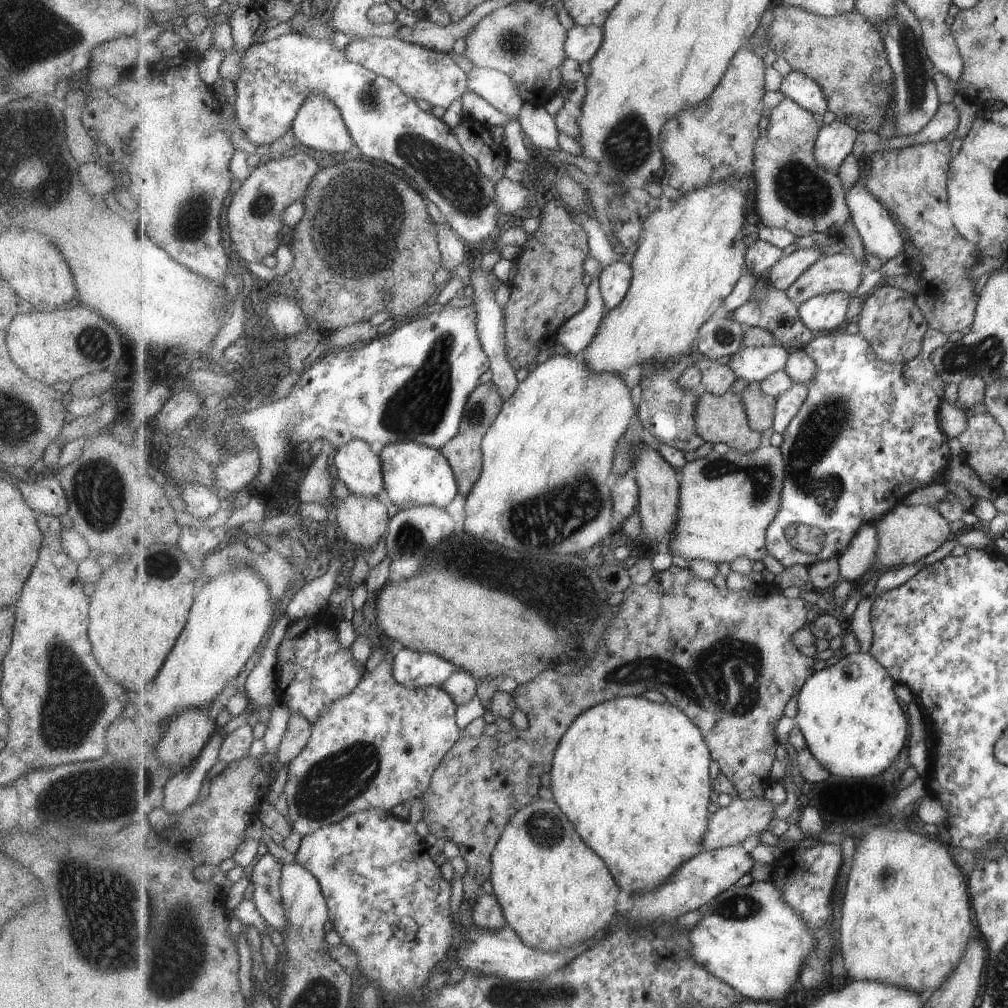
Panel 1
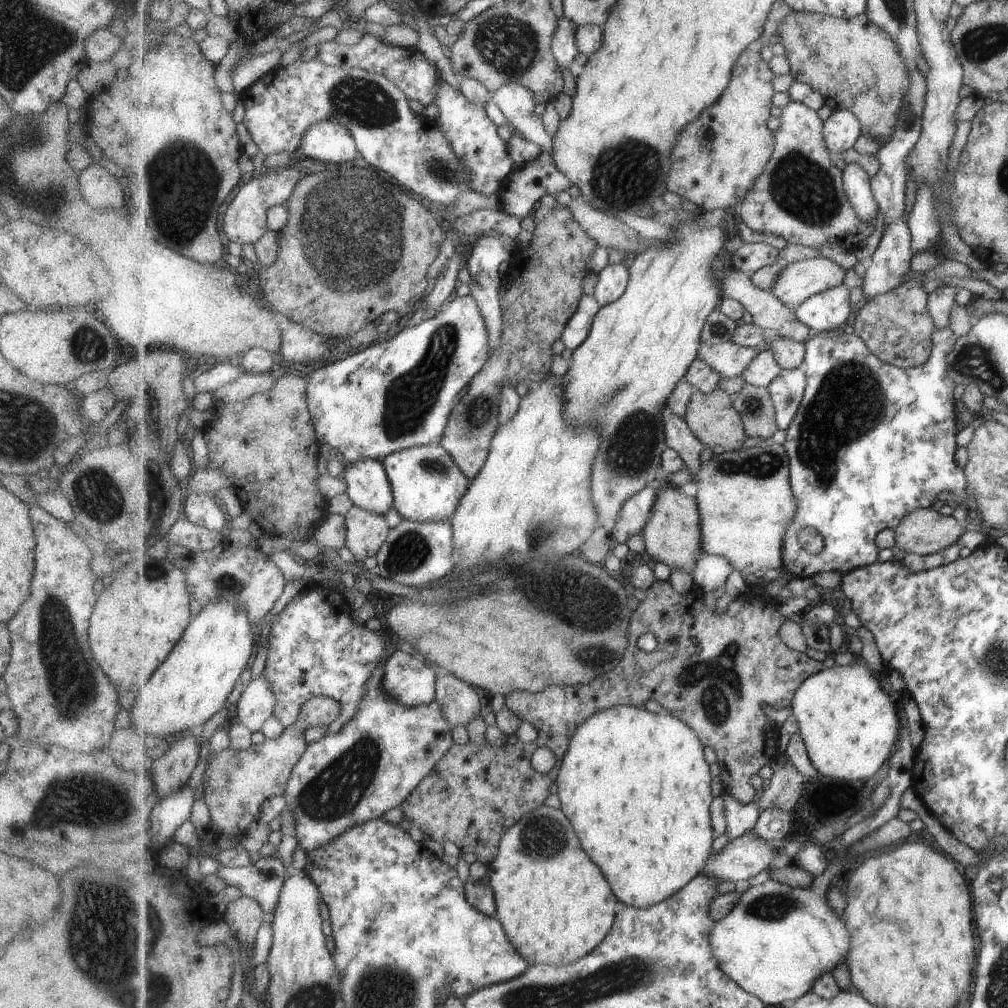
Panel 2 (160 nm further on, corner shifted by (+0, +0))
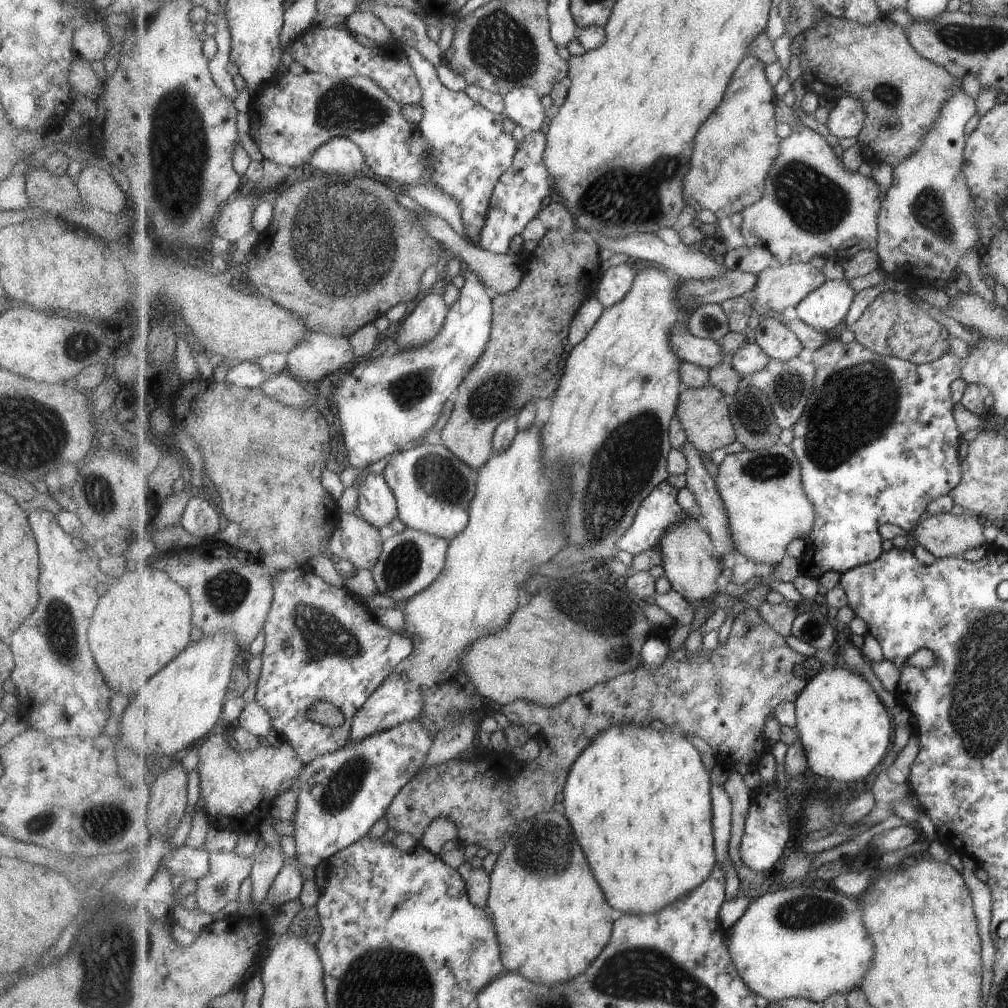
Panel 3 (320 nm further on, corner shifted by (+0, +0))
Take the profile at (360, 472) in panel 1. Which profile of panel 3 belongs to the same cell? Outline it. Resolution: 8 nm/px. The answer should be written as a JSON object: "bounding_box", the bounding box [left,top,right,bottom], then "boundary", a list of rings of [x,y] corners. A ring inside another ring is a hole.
{"bounding_box":[357,473,399,529],"boundary":[[[384,473],[368,474],[358,488],[359,508],[357,514],[368,520],[378,529],[389,526],[399,518],[398,502],[395,493]]]}

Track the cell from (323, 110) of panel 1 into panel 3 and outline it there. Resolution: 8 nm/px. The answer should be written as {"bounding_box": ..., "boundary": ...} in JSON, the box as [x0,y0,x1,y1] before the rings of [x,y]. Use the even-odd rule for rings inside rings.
{"bounding_box":[310,137,367,174],"boundary":[[[335,137],[329,142],[323,143],[319,148],[310,156],[310,165],[327,174],[360,174],[361,168],[367,165],[366,154],[360,145],[355,144],[349,137]]]}

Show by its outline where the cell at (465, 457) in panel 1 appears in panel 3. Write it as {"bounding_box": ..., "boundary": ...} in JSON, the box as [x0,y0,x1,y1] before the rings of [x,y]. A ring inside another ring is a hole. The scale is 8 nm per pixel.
{"bounding_box":[439,203,601,471],"boundary":[[[549,203],[540,214],[547,232],[534,251],[539,268],[524,276],[514,291],[494,298],[490,341],[461,381],[453,397],[454,408],[439,437],[477,471],[494,455],[494,436],[501,422],[519,414],[527,402],[549,398],[558,390],[563,375],[561,358],[566,358],[563,340],[568,338],[581,296],[595,276],[593,268],[601,268],[599,242],[576,225],[565,203]]]}

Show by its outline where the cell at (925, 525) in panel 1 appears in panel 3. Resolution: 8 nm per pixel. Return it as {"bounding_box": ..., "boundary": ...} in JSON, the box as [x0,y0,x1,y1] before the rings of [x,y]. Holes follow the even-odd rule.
{"bounding_box":[913,513,983,558],"boundary":[[[944,513],[921,520],[913,530],[917,544],[926,546],[937,558],[960,557],[965,550],[983,546],[983,526],[971,514]]]}

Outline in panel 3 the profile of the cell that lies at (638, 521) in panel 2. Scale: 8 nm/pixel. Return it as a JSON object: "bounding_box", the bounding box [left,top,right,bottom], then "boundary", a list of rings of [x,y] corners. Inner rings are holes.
{"bounding_box":[616,481,686,556],"boundary":[[[664,481],[658,484],[652,494],[644,500],[640,511],[633,521],[632,527],[629,528],[620,538],[620,541],[617,542],[616,547],[618,550],[625,550],[633,556],[641,554],[641,552],[645,552],[645,550],[659,550],[658,547],[662,543],[669,528],[686,518],[686,512],[680,505],[678,495],[679,490],[671,486],[669,482]]]}

